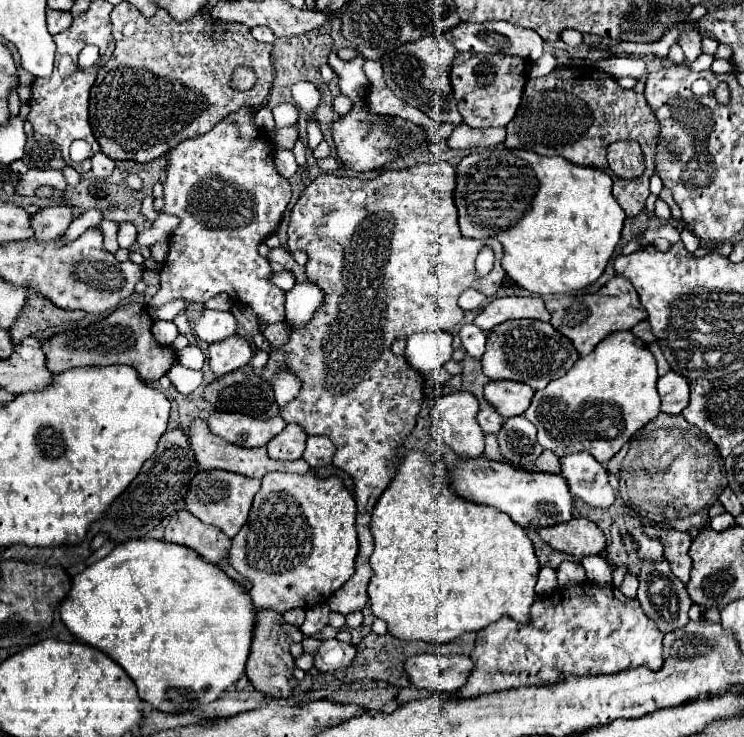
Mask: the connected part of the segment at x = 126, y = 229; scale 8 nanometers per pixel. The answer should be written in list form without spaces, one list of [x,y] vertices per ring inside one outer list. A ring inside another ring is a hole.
[[[121,222],[119,230],[117,230],[117,242],[121,248],[131,248],[131,244],[135,242],[137,236],[137,228],[131,222]]]

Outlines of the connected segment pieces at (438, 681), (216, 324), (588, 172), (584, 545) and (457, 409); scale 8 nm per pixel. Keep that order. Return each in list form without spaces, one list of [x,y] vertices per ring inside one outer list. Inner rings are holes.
[[[417,654],[407,658],[405,670],[415,688],[431,692],[457,692],[465,686],[473,662],[469,656]]]
[[[203,310],[201,318],[195,322],[195,332],[197,336],[207,342],[219,342],[229,336],[233,336],[237,330],[237,320],[231,312],[221,312],[221,310]]]
[[[503,144],[499,146],[493,146],[493,148],[479,148],[471,154],[467,154],[459,164],[457,164],[457,186],[455,186],[455,194],[453,194],[453,200],[455,200],[455,206],[457,206],[457,212],[459,212],[459,228],[461,228],[461,234],[465,238],[495,238],[503,244],[503,260],[501,260],[501,266],[503,270],[507,272],[507,276],[521,288],[529,290],[531,294],[539,294],[539,296],[547,296],[547,294],[567,294],[573,291],[581,290],[585,286],[589,286],[591,282],[595,282],[619,238],[621,238],[621,228],[623,228],[623,220],[625,220],[625,212],[621,206],[617,206],[613,194],[611,194],[611,186],[613,186],[613,180],[609,174],[597,170],[597,168],[591,168],[591,166],[577,166],[577,164],[571,164],[567,162],[565,158],[559,158],[559,156],[541,156],[541,154],[535,154],[535,152],[529,152],[529,150],[507,150]]]
[[[571,518],[569,522],[561,522],[559,526],[541,528],[539,536],[555,550],[567,552],[575,558],[601,554],[605,546],[601,528],[587,518]]]
[[[453,392],[447,396],[439,396],[430,410],[429,433],[439,444],[447,444],[455,454],[459,454],[463,458],[483,456],[485,432],[477,422],[477,412],[479,412],[479,402],[469,392]]]

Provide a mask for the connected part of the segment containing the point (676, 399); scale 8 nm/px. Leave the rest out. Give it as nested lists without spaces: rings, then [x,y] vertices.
[[[667,372],[657,380],[657,392],[661,396],[661,412],[665,414],[681,414],[689,402],[689,384],[675,372]]]

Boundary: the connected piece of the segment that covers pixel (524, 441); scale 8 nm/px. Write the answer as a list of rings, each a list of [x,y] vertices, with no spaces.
[[[523,416],[507,418],[497,438],[503,458],[519,468],[531,464],[543,452],[541,444],[537,442],[537,428]]]

